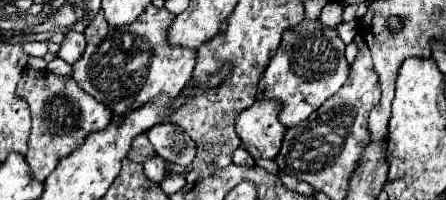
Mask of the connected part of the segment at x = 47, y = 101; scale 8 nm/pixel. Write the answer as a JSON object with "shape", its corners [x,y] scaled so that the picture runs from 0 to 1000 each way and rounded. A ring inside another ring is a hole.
{"shape":[[[56,345],[43,425],[38,485],[56,495],[70,545],[74,645],[61,705],[61,795],[78,895],[101,905],[110,865],[128,835],[128,815],[150,785],[164,745],[173,745],[191,685],[209,655],[226,655],[249,605],[249,545],[200,485],[159,385],[137,385],[114,355],[78,355]]]}

